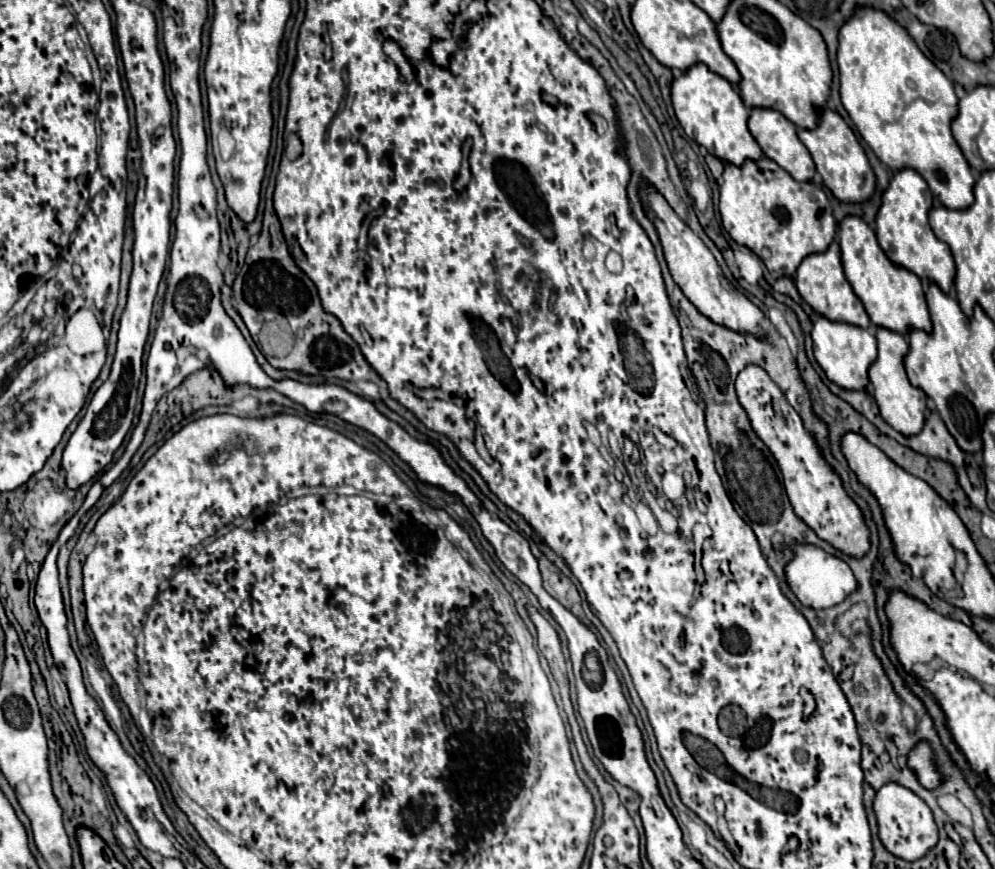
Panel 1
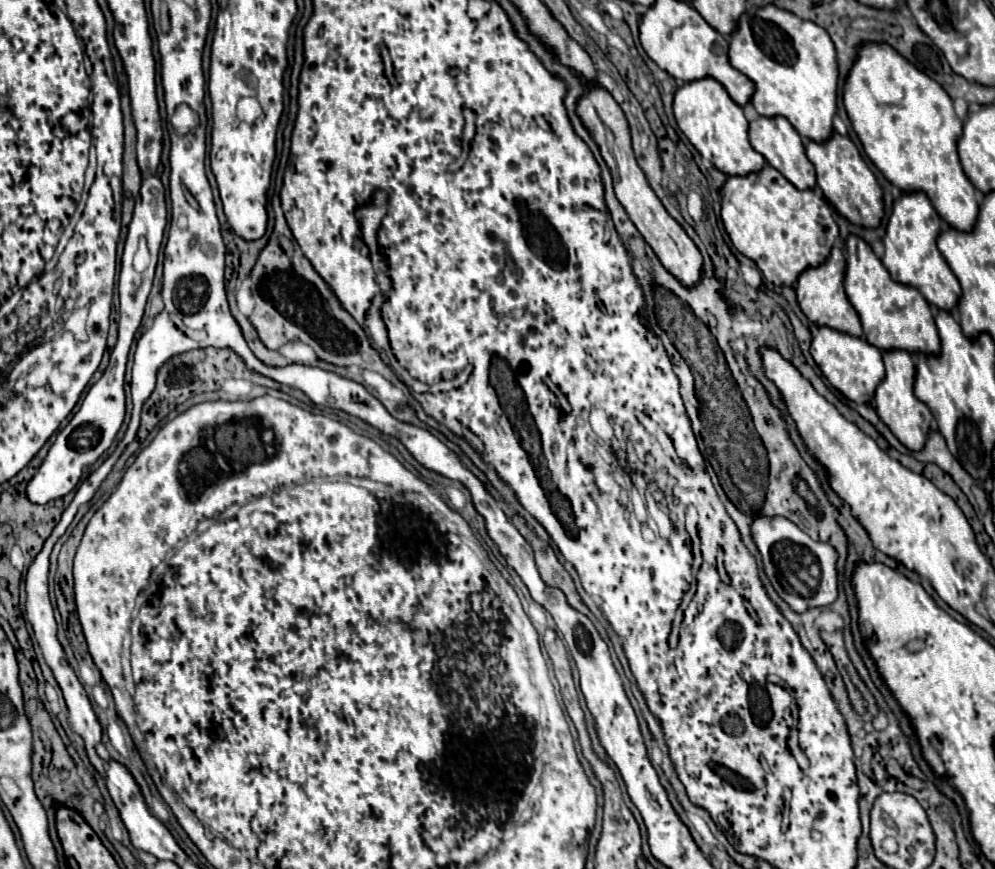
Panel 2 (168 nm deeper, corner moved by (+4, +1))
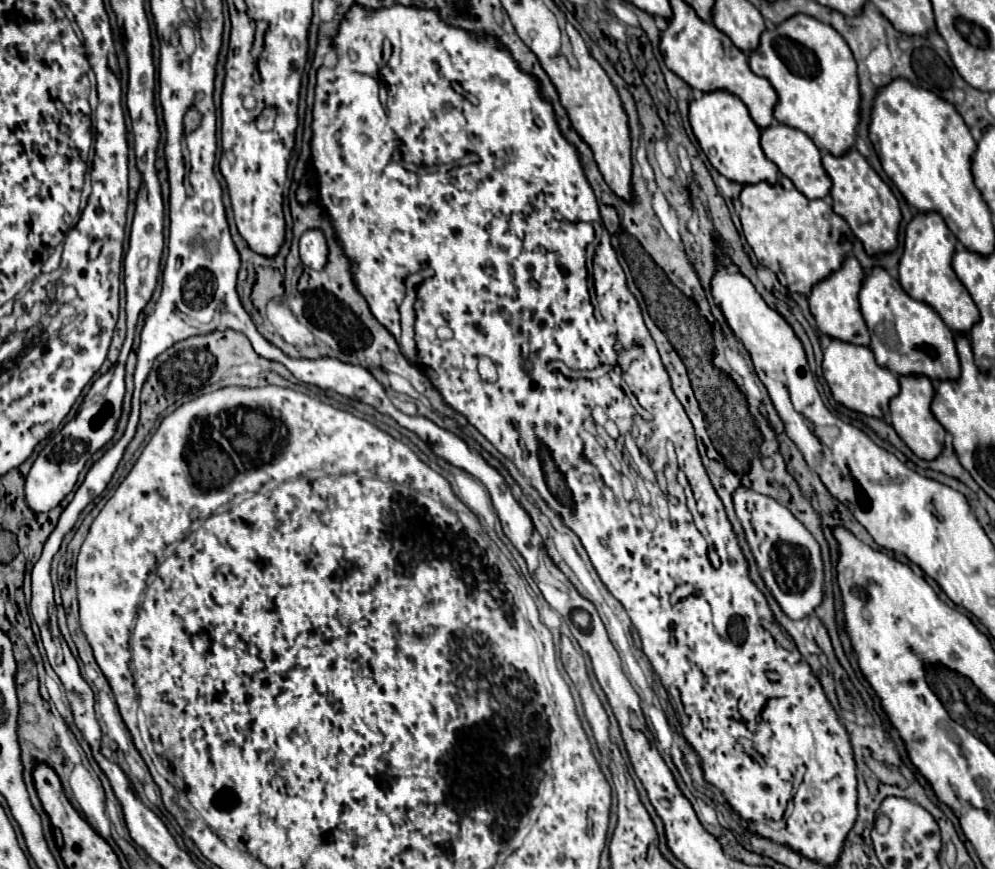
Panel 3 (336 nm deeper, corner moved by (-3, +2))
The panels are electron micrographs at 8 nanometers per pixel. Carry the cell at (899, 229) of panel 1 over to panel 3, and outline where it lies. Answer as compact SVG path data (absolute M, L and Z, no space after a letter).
M933 211L919 213L907 227L903 257L899 261L899 283L909 297L933 307L951 331L957 331L959 335L967 335L967 331L977 323L979 311L951 267L955 249L957 249L957 239L945 225L943 217Z

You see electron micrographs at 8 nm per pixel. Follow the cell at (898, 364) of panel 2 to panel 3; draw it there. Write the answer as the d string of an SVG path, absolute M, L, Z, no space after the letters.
M899 377L901 391L891 399L891 423L901 441L919 457L919 459L935 459L943 451L945 429L931 413L931 401L935 395L935 387L927 377Z

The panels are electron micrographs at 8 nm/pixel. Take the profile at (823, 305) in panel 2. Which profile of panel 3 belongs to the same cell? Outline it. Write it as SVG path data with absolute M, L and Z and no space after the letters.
M849 255L839 271L831 273L827 279L819 281L813 287L813 291L809 295L809 307L811 307L811 313L813 313L821 333L825 333L833 339L845 339L845 343L857 343L857 345L867 347L869 331L867 331L867 325L865 325L861 309L859 309L859 301L857 301L857 293L861 289L863 277L865 275L863 275L859 261L853 255Z

